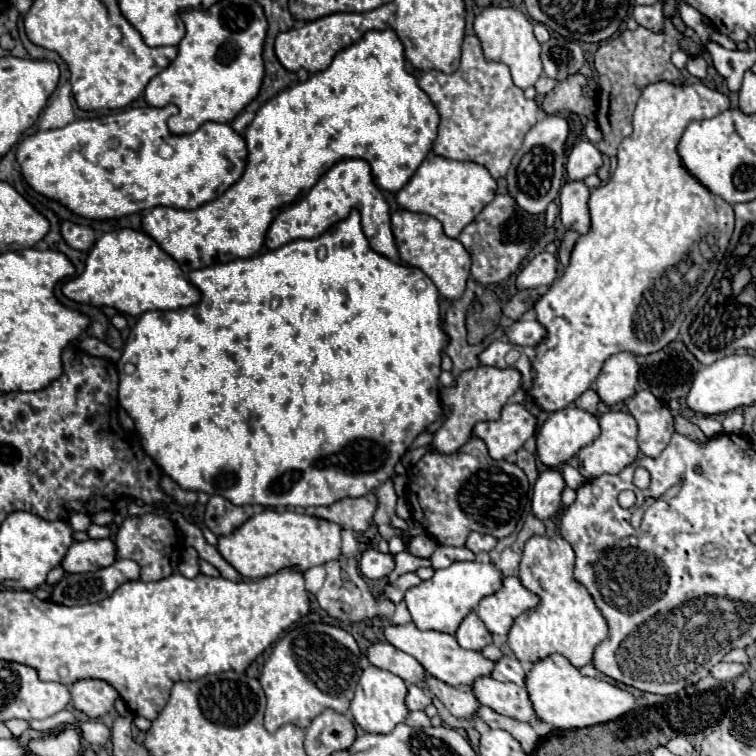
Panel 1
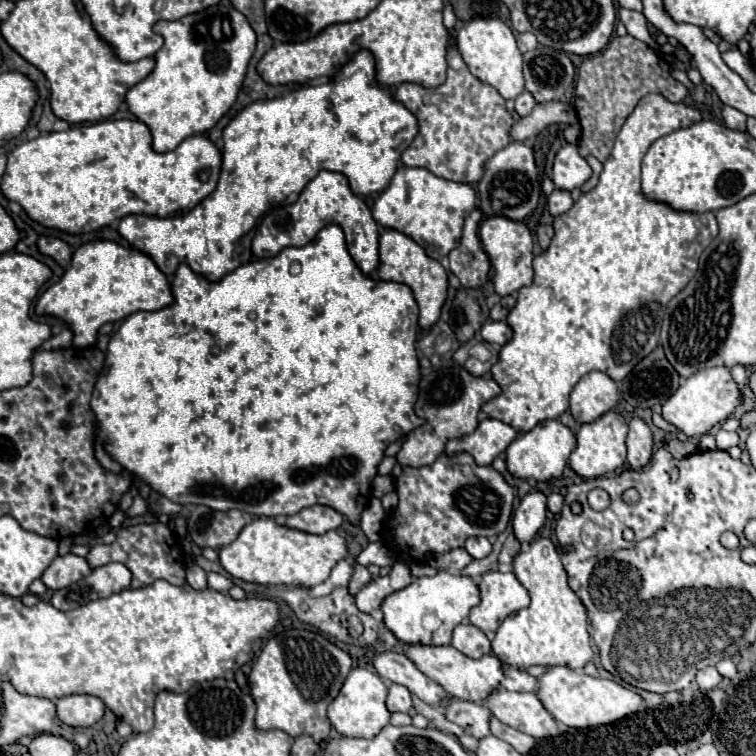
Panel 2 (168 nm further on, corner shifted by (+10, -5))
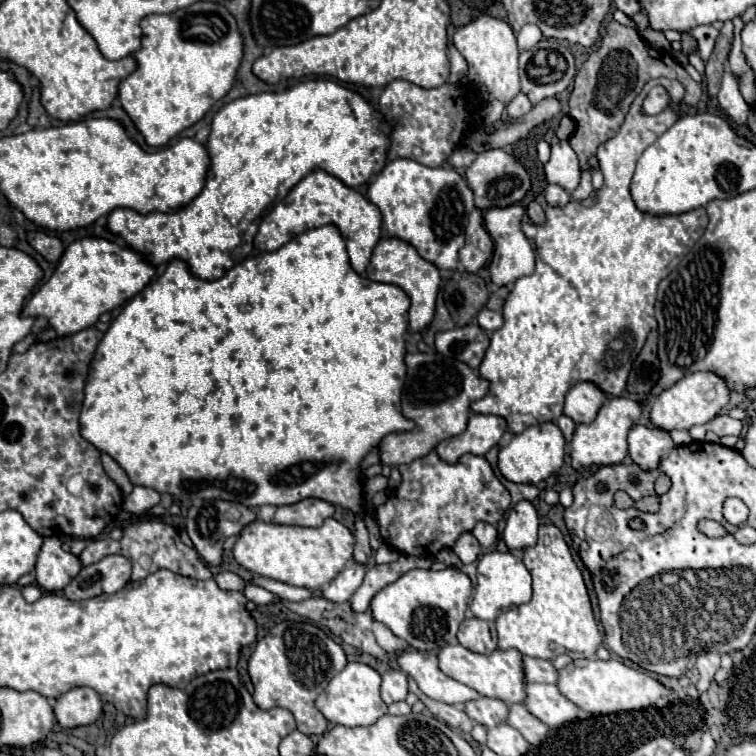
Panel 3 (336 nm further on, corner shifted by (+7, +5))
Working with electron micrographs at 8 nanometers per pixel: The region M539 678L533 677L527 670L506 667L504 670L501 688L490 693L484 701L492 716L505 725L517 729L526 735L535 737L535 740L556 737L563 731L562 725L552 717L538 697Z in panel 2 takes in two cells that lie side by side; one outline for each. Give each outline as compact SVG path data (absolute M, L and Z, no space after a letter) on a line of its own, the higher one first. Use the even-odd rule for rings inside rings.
M506 667L501 688L513 692L537 692L539 678L533 677L527 670Z
M500 688L487 696L484 704L492 716L535 740L556 737L562 725L552 717L537 692L513 692Z

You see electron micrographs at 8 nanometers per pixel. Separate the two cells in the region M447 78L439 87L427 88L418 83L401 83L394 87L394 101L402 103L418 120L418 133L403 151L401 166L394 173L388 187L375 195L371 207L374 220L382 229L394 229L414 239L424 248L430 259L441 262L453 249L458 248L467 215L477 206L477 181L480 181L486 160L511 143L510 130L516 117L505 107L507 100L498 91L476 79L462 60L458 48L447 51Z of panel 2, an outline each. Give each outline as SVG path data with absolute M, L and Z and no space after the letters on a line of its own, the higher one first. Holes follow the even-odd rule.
M457 47L447 51L446 60L447 78L439 87L427 88L418 83L401 83L392 91L394 101L402 103L418 120L418 133L403 151L400 162L406 167L428 169L442 179L475 186L482 178L486 160L511 143L510 130L516 117L508 112L505 107L507 100L503 99L494 87L482 83L470 73Z
M399 166L388 187L375 195L371 207L374 220L382 229L394 229L414 239L430 259L441 262L458 248L467 215L477 206L476 187L442 179L428 169Z

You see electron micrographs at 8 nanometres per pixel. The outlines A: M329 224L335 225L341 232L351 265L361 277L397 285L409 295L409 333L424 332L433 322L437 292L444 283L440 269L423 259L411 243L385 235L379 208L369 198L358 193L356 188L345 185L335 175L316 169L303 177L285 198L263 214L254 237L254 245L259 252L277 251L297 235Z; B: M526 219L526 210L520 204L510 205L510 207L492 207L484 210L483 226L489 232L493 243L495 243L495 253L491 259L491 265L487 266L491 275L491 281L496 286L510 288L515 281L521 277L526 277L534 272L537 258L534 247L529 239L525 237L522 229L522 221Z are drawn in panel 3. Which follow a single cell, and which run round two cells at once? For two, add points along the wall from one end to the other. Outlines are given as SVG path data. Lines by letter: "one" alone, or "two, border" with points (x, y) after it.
A: two, border (384, 234), (372, 249), (368, 265), (365, 269), (366, 275)
B: one

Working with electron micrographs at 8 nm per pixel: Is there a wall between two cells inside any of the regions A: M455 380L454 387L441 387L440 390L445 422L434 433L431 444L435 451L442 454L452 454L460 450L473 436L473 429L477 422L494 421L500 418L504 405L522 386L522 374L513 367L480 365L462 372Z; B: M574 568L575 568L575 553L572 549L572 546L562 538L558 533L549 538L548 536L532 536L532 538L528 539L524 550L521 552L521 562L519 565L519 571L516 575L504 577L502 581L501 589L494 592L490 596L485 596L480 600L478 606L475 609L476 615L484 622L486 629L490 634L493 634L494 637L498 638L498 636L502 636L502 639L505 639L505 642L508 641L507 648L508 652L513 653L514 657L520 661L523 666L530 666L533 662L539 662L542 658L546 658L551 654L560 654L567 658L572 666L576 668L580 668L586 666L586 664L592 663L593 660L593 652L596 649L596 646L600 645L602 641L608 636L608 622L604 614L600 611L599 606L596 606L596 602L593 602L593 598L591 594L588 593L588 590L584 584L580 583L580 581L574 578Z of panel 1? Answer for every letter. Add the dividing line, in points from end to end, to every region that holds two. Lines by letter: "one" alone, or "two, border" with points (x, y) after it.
A: one
B: two, border (516, 575), (519, 581), (538, 600), (536, 605), (522, 613), (512, 623), (505, 639)

